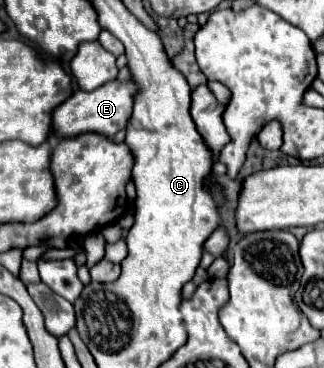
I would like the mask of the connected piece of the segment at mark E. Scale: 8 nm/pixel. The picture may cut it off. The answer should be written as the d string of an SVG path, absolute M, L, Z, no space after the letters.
M113 79L95 91L81 91L81 89L75 91L65 103L61 103L53 111L55 135L61 139L61 137L77 137L81 133L95 131L95 133L113 137L117 131L121 131L127 125L135 95L137 95L137 83L133 79L127 79L127 81Z

